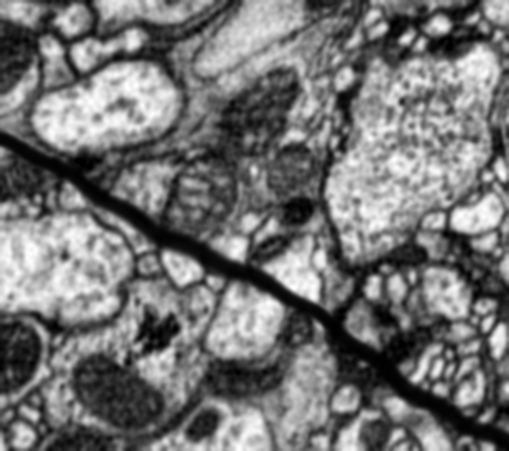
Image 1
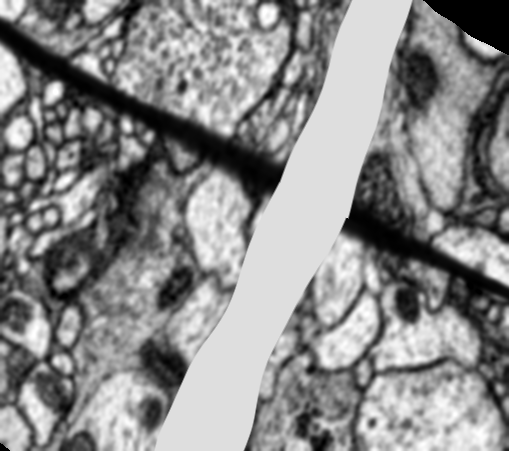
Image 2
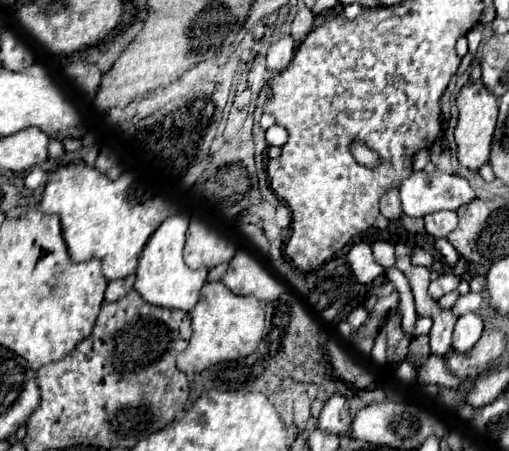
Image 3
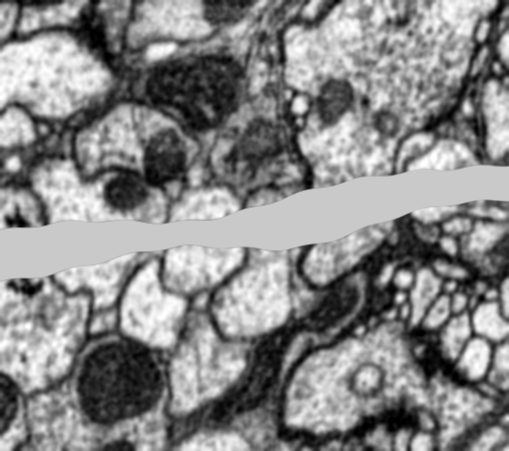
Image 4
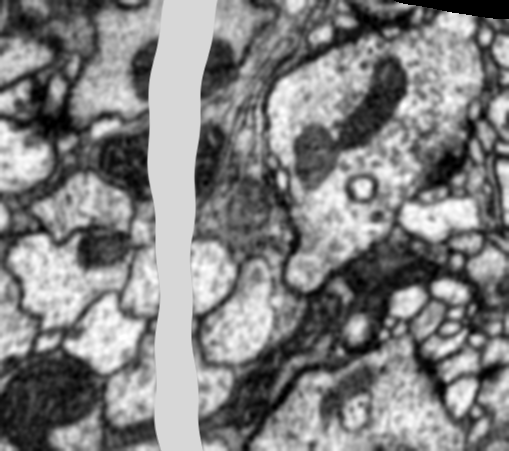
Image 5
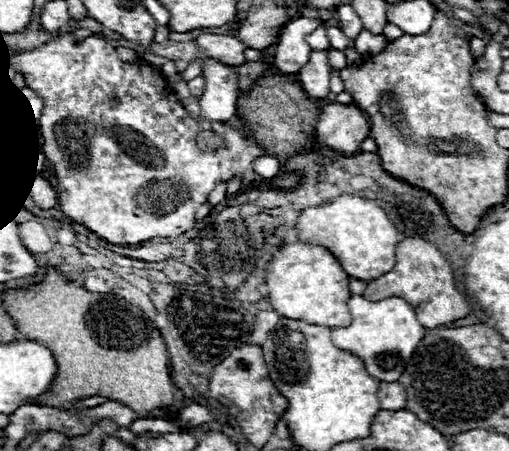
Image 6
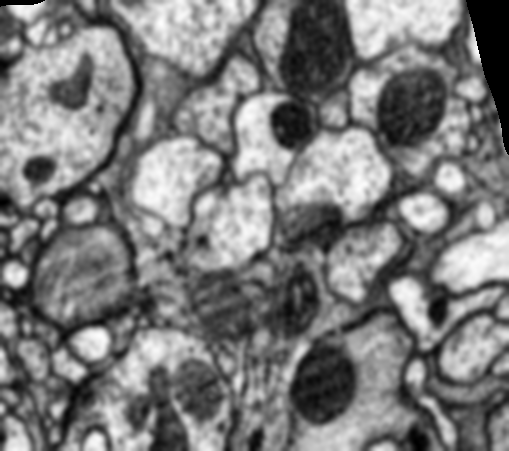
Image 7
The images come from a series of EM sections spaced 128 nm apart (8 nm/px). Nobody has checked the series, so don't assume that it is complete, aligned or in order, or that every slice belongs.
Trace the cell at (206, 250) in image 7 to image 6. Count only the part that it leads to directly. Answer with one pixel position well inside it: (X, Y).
(306, 281)

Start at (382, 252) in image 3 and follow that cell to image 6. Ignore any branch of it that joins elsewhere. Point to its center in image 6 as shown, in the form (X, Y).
(314, 77)

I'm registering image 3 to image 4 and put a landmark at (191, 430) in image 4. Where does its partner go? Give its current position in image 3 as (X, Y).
(212, 390)

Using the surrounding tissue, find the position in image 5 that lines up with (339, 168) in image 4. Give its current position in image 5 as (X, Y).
(322, 231)

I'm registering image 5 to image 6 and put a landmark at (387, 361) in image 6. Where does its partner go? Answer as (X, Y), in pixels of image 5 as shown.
(80, 346)

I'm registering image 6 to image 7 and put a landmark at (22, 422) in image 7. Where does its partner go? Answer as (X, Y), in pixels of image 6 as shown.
(146, 32)

